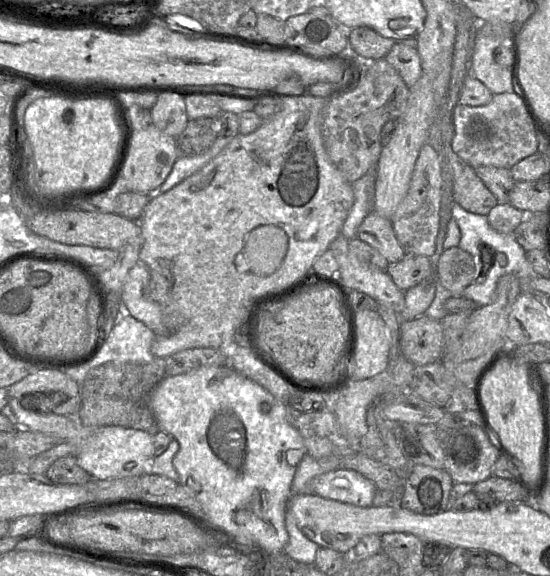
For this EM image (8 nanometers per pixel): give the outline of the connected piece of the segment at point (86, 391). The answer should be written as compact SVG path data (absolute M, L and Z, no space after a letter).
M155 358L148 364L106 363L91 369L81 386L81 423L91 428L123 426L151 435L157 433L159 427L148 405L148 396L166 376L164 359Z

